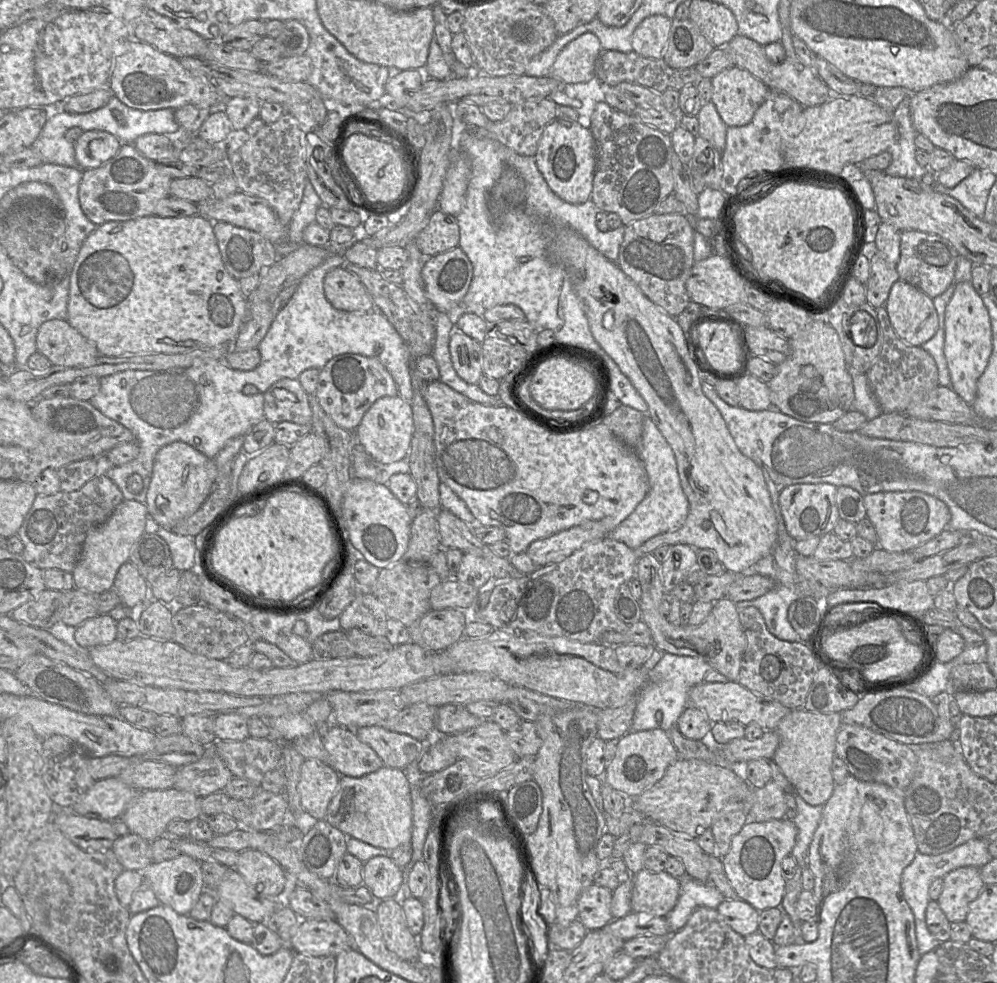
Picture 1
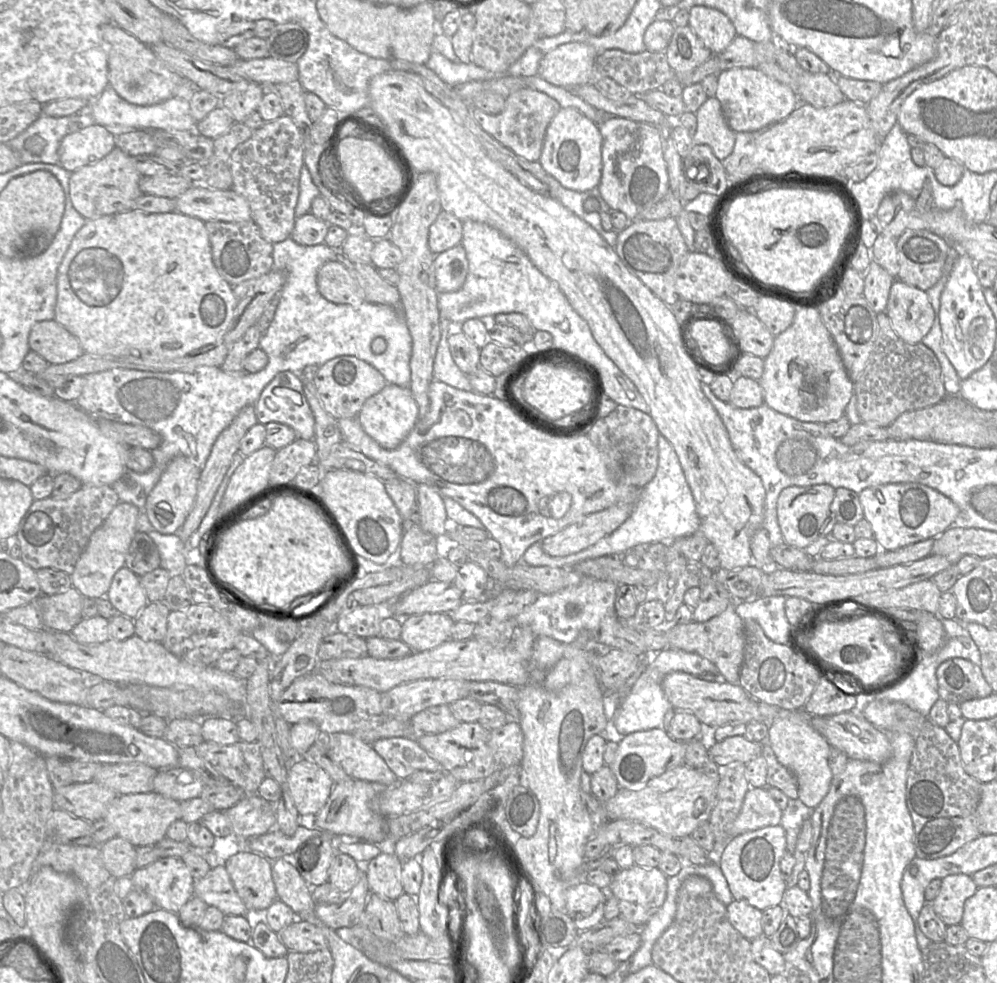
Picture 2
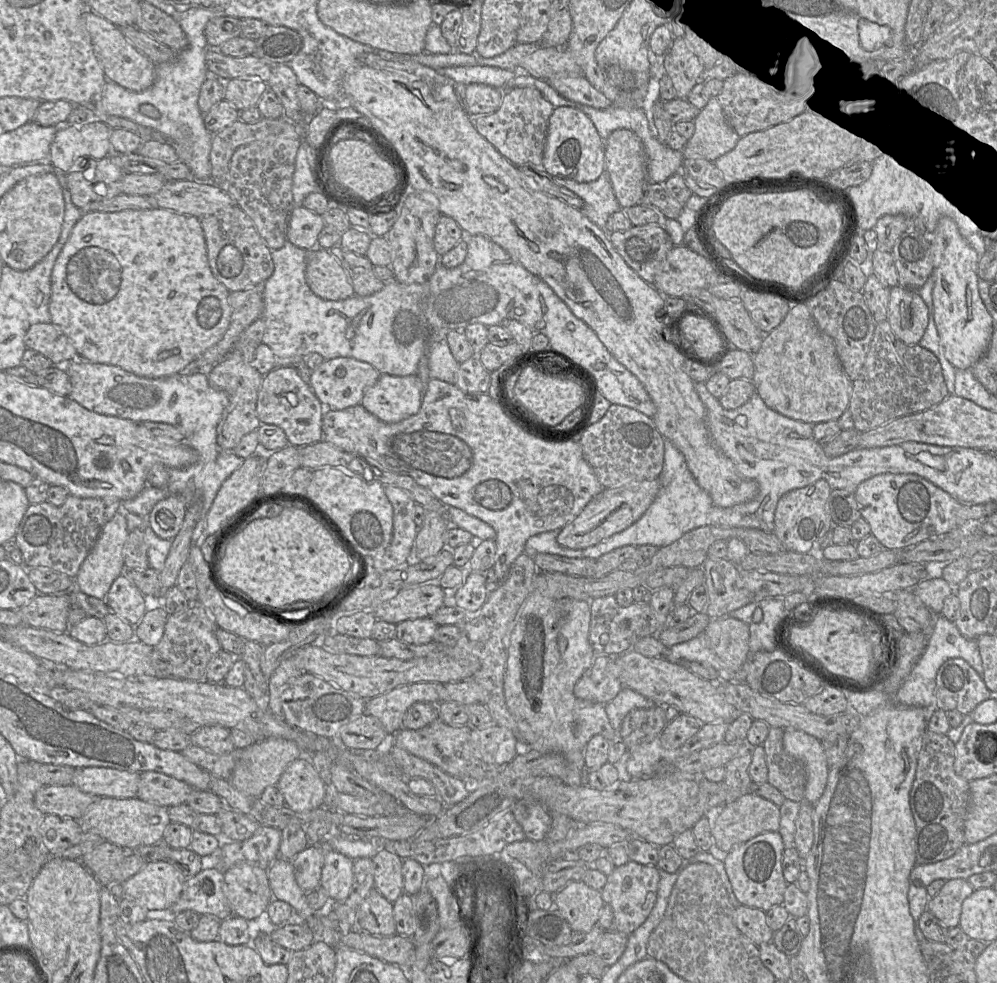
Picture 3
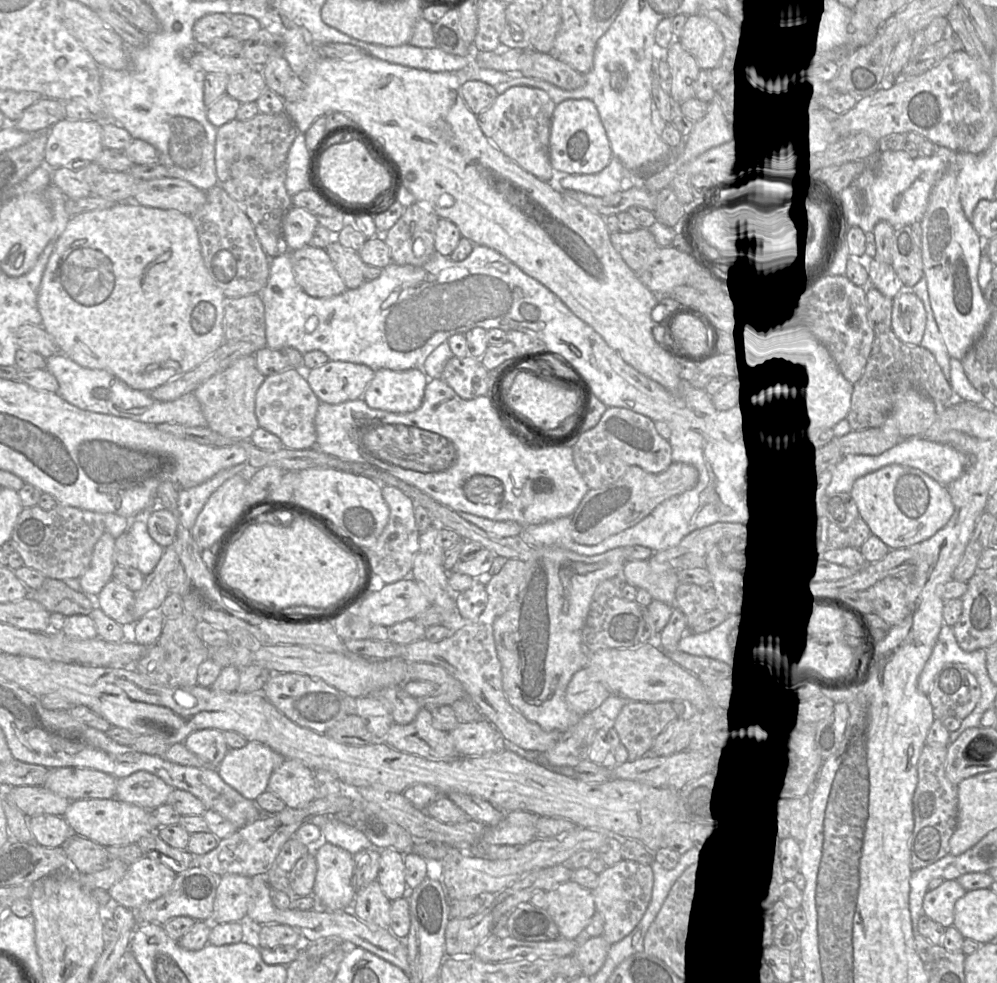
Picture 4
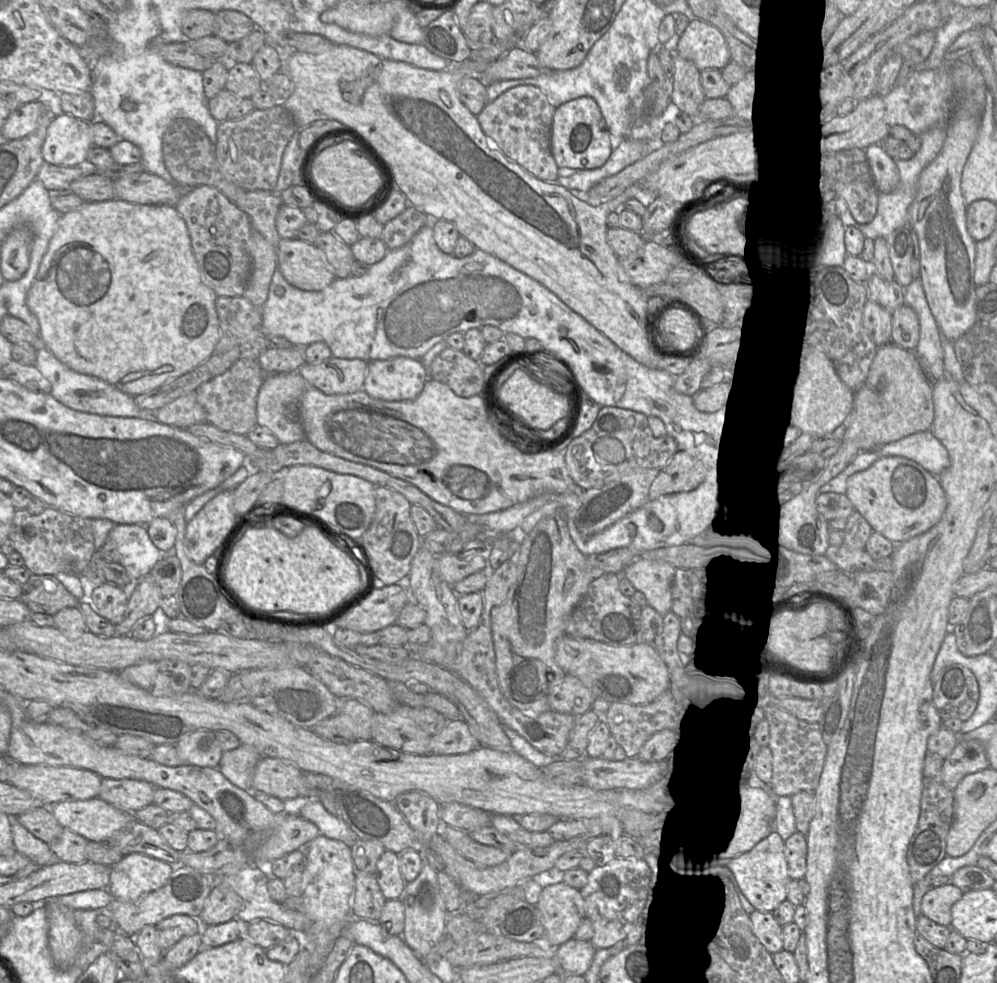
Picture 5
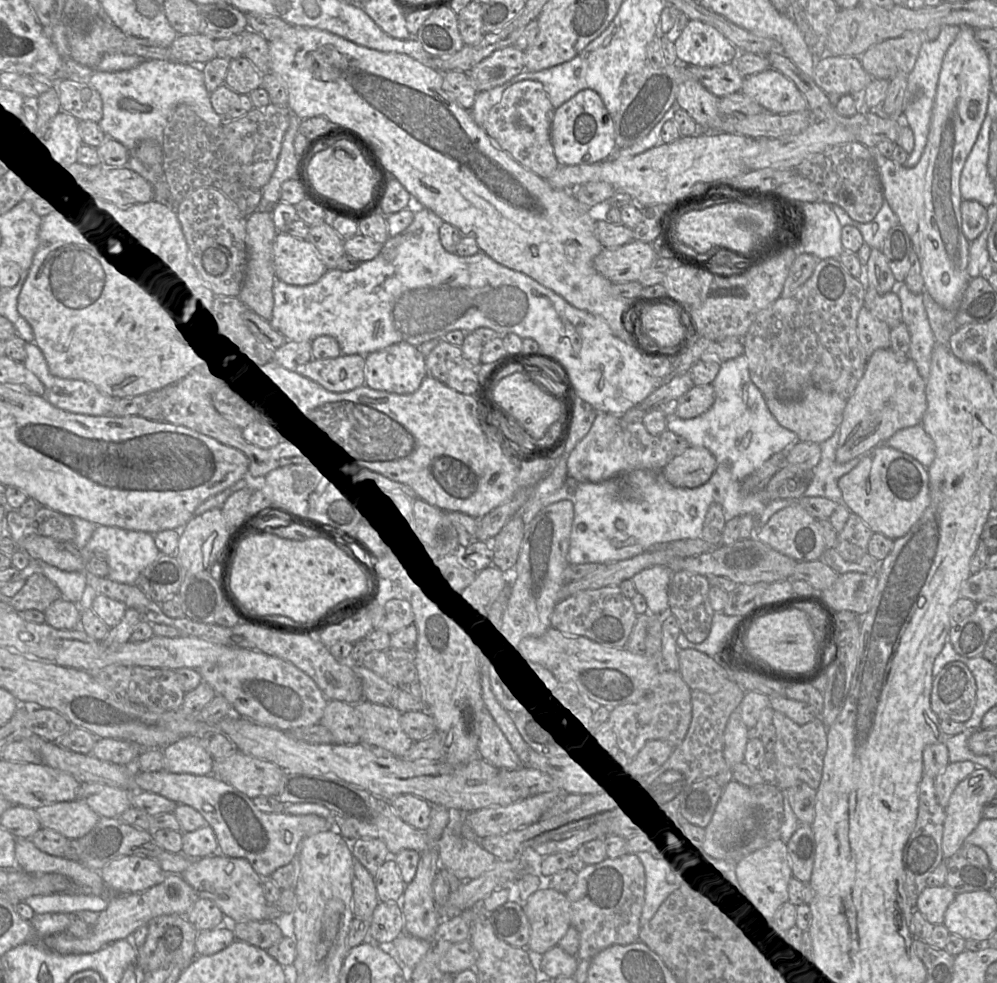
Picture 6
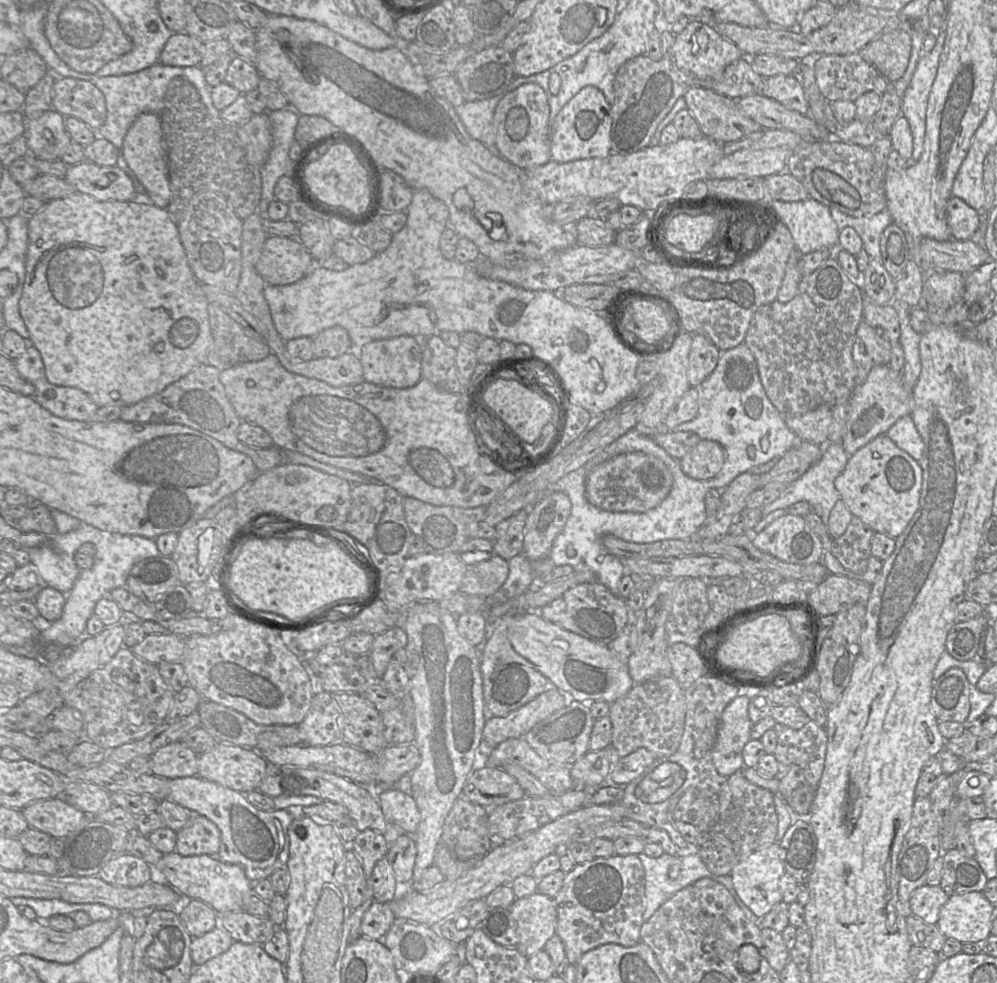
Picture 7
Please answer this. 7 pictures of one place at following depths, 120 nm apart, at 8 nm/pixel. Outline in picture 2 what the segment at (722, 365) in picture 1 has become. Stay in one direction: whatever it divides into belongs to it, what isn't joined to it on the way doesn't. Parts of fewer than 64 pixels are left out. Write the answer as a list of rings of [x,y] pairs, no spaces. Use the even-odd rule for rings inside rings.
[[[691,320],[687,330],[701,358],[714,364],[726,359],[728,346],[717,322]]]

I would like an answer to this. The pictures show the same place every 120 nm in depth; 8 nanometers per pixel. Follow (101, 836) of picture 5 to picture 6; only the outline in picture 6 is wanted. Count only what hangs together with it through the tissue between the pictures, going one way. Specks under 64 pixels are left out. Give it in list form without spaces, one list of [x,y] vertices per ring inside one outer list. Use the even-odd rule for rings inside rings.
[[[80,800],[55,802],[35,809],[42,828],[50,828],[68,839],[79,839],[98,822],[100,816]]]

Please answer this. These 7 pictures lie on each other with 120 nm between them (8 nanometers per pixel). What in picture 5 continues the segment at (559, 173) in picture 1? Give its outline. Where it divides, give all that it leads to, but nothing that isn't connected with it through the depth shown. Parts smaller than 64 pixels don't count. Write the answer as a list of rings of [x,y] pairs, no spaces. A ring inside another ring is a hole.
[[[591,96],[567,101],[555,109],[551,128],[551,150],[558,168],[599,168],[610,157],[615,143],[598,104]]]

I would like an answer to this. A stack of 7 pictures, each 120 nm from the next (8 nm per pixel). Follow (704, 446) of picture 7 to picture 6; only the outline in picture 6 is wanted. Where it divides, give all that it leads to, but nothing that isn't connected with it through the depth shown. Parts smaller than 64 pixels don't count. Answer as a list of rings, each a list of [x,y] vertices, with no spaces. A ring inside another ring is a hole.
[[[690,446],[669,461],[661,473],[675,487],[695,488],[710,479],[716,465],[716,459],[708,449]]]

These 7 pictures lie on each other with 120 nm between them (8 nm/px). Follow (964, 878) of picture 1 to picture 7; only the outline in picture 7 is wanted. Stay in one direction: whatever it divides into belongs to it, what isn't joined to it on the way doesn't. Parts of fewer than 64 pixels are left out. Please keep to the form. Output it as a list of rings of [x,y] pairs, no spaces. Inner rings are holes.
[[[924,884],[915,889],[910,898],[913,915],[921,918],[927,924],[937,924],[942,906],[949,896],[938,886]]]

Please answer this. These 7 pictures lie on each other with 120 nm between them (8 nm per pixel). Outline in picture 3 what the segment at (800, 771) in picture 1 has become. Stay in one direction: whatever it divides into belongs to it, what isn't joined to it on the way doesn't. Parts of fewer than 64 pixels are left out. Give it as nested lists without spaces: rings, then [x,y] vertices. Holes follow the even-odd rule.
[[[784,729],[783,748],[803,764],[806,771],[804,798],[815,804],[824,793],[829,772],[821,741],[800,730]]]

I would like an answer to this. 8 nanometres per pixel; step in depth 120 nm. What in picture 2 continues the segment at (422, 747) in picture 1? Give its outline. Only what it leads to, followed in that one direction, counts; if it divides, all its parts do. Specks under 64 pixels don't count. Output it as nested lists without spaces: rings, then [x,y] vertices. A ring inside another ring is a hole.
[[[390,737],[374,741],[371,746],[384,759],[399,781],[417,770],[437,771],[442,766],[412,737]]]

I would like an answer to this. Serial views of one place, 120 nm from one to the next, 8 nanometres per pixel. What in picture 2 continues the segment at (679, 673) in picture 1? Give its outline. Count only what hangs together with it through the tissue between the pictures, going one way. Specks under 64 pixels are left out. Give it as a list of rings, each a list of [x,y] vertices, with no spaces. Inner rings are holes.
[[[667,647],[652,655],[650,660],[646,660],[645,671],[633,687],[621,699],[618,699],[613,724],[616,730],[624,736],[637,731],[663,728],[666,712],[673,709],[662,688],[662,680],[667,674],[680,671],[698,676],[708,682],[725,681],[716,665],[699,654]]]

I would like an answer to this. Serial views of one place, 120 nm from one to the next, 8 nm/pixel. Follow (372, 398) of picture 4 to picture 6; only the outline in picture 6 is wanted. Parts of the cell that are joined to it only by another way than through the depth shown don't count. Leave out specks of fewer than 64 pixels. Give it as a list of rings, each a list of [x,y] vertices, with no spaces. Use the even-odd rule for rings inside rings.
[[[406,342],[365,356],[365,385],[374,390],[411,394],[426,376],[425,357],[416,346]]]

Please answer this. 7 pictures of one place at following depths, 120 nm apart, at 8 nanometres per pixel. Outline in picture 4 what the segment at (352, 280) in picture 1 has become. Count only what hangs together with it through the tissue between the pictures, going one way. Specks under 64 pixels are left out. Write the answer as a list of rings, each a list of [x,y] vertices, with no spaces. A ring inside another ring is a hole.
[[[308,244],[292,250],[291,263],[297,284],[311,297],[329,298],[347,289],[325,248]]]

